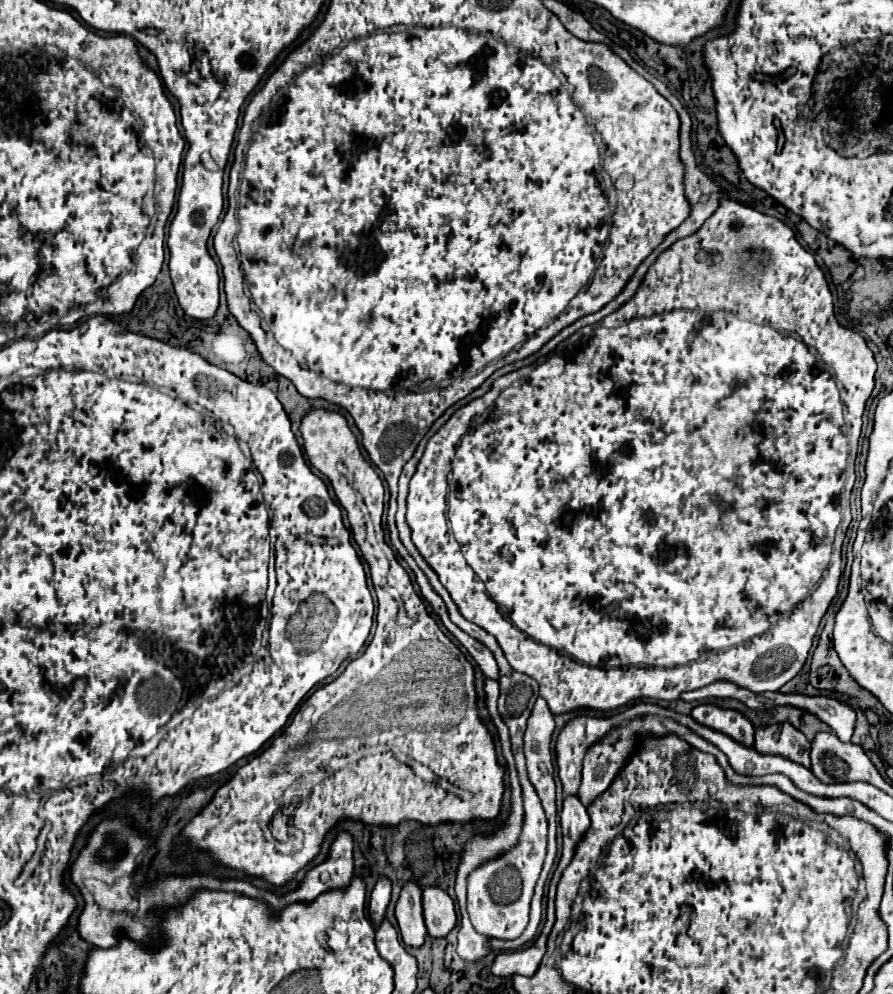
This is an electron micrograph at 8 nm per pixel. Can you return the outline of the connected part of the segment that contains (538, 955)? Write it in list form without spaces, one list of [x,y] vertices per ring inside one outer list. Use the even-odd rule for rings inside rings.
[[[546,930],[534,940],[532,946],[526,950],[516,950],[516,952],[500,952],[494,958],[492,964],[492,974],[494,976],[512,976],[512,974],[522,974],[522,976],[532,976],[544,956],[546,950]]]

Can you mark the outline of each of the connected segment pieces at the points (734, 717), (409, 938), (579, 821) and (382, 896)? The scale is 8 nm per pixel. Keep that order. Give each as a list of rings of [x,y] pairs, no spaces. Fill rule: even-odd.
[[[700,704],[692,710],[692,718],[708,728],[714,728],[714,730],[720,730],[720,732],[732,736],[734,740],[738,740],[746,746],[754,744],[754,728],[750,724],[750,720],[738,710],[720,708],[714,704]]]
[[[408,880],[402,886],[400,898],[396,902],[396,920],[400,926],[400,934],[404,944],[422,946],[426,936],[426,924],[422,918],[422,900],[420,900],[420,884],[416,880]]]
[[[566,796],[560,812],[562,826],[562,854],[574,854],[574,846],[590,826],[590,818],[586,808],[580,804],[576,796]]]
[[[382,876],[372,894],[370,894],[370,904],[368,904],[368,912],[370,912],[370,918],[372,922],[378,926],[382,920],[384,920],[384,912],[386,912],[386,906],[390,902],[390,892],[392,892],[392,884],[386,876]]]

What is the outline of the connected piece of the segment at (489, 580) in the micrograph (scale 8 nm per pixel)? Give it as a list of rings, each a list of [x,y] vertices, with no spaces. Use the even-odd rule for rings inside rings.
[[[722,198],[722,200],[720,200],[720,204],[718,204],[718,208],[716,208],[716,212],[714,212],[714,216],[710,216],[710,220],[706,220],[706,224],[702,224],[702,228],[700,228],[700,230],[698,230],[698,232],[694,232],[694,234],[690,234],[690,236],[686,236],[686,238],[684,238],[684,240],[678,240],[678,242],[674,242],[674,246],[670,246],[670,248],[668,248],[668,250],[664,250],[664,252],[662,252],[662,254],[660,254],[660,256],[658,256],[658,258],[656,258],[656,262],[654,262],[654,264],[652,264],[652,266],[650,266],[650,270],[648,270],[648,272],[646,272],[646,276],[644,276],[644,280],[642,280],[642,284],[640,284],[640,286],[638,286],[638,292],[636,292],[636,294],[634,294],[634,298],[630,298],[630,300],[628,300],[628,302],[624,302],[624,304],[622,304],[622,306],[620,306],[620,308],[618,308],[618,310],[616,310],[616,312],[612,312],[612,314],[608,314],[608,316],[606,316],[606,318],[604,318],[604,320],[602,320],[602,322],[600,322],[600,326],[598,326],[598,328],[594,328],[594,332],[592,332],[592,336],[590,336],[590,338],[586,338],[586,340],[584,340],[584,342],[580,342],[580,344],[576,344],[576,346],[570,346],[570,348],[564,348],[564,350],[560,350],[560,352],[556,352],[556,354],[554,354],[554,356],[550,356],[550,358],[548,358],[548,360],[546,360],[546,362],[544,362],[544,364],[540,364],[540,366],[536,366],[536,368],[534,368],[534,370],[532,370],[532,372],[530,372],[530,374],[528,374],[528,376],[524,376],[524,374],[526,374],[526,370],[516,370],[516,372],[510,372],[510,374],[506,374],[506,376],[502,376],[502,378],[498,378],[498,380],[496,380],[496,382],[494,382],[494,384],[492,384],[492,388],[490,388],[490,392],[488,392],[488,394],[484,394],[484,396],[482,396],[482,398],[476,398],[476,400],[472,400],[472,402],[470,402],[470,404],[466,404],[466,406],[462,406],[462,408],[458,408],[458,410],[456,410],[456,412],[454,412],[454,414],[452,414],[452,418],[450,418],[450,420],[448,420],[448,422],[446,422],[446,424],[444,424],[444,426],[442,426],[442,428],[440,428],[440,430],[438,430],[438,432],[436,432],[436,434],[434,434],[434,436],[432,436],[432,438],[430,438],[430,440],[428,440],[428,446],[426,446],[426,454],[424,454],[424,456],[422,456],[422,460],[420,460],[420,464],[418,464],[418,468],[416,468],[416,472],[414,472],[414,476],[412,476],[412,480],[410,480],[410,492],[408,492],[408,512],[406,512],[406,520],[408,520],[408,524],[410,524],[410,530],[412,530],[412,542],[414,542],[414,544],[416,544],[416,548],[418,548],[418,550],[420,550],[420,554],[422,554],[422,556],[424,556],[424,560],[426,560],[426,562],[428,562],[428,564],[430,564],[430,566],[432,566],[432,568],[434,568],[434,572],[436,572],[436,574],[438,574],[438,578],[440,578],[440,580],[442,580],[442,584],[444,584],[444,586],[446,586],[446,590],[448,590],[448,592],[450,592],[450,596],[452,596],[452,598],[454,598],[454,600],[456,600],[456,604],[458,604],[458,610],[460,610],[460,612],[462,612],[462,616],[464,616],[464,618],[466,618],[466,620],[470,620],[470,622],[474,622],[474,624],[478,624],[478,626],[482,626],[482,628],[484,628],[484,630],[486,630],[486,632],[490,632],[490,634],[492,634],[492,636],[494,636],[494,638],[496,638],[496,640],[498,640],[498,644],[500,644],[500,648],[502,648],[502,650],[504,650],[504,656],[506,656],[506,660],[508,660],[508,662],[510,662],[510,664],[512,664],[512,668],[514,668],[514,670],[518,670],[518,672],[524,672],[524,674],[528,674],[528,676],[532,676],[532,678],[534,678],[534,680],[536,680],[536,682],[538,682],[538,684],[540,684],[540,696],[542,696],[542,698],[544,698],[544,700],[546,700],[546,702],[548,702],[548,708],[550,708],[550,710],[552,710],[552,712],[554,712],[554,714],[562,714],[562,712],[570,712],[570,710],[574,710],[574,708],[596,708],[596,710],[612,710],[612,708],[618,708],[618,706],[624,706],[624,704],[630,704],[630,700],[638,700],[638,698],[662,698],[662,700],[676,700],[676,698],[678,698],[678,696],[680,696],[680,692],[684,692],[684,690],[696,690],[696,688],[702,688],[702,686],[706,686],[706,684],[710,684],[710,682],[714,682],[714,680],[728,680],[728,682],[734,682],[734,684],[738,684],[738,686],[742,686],[742,688],[748,688],[748,690],[752,690],[752,692],[766,692],[766,690],[774,690],[774,692],[776,692],[776,690],[780,690],[780,688],[782,688],[782,686],[784,686],[784,684],[786,684],[786,682],[788,682],[788,680],[792,680],[792,678],[794,678],[794,676],[796,676],[796,674],[798,674],[798,672],[800,672],[800,670],[802,670],[802,666],[804,666],[804,662],[806,662],[806,658],[808,658],[808,652],[810,652],[810,648],[812,648],[812,640],[814,640],[814,636],[816,636],[816,632],[818,632],[818,626],[820,626],[820,620],[822,620],[822,616],[824,616],[824,614],[826,614],[826,610],[828,610],[828,604],[830,604],[830,602],[832,602],[832,598],[834,598],[834,596],[836,596],[836,590],[838,590],[838,585],[839,585],[839,582],[840,582],[840,578],[841,578],[841,575],[842,575],[842,567],[843,567],[843,562],[842,562],[842,557],[841,557],[841,556],[842,556],[842,555],[841,555],[841,550],[842,550],[842,545],[843,545],[843,542],[844,542],[844,539],[845,539],[845,537],[846,537],[846,532],[847,532],[847,529],[848,529],[848,527],[849,527],[849,525],[850,525],[850,523],[851,523],[851,521],[852,521],[852,515],[851,515],[851,509],[850,509],[850,495],[851,495],[851,491],[852,491],[852,489],[853,489],[853,486],[854,486],[854,483],[855,483],[855,480],[856,480],[856,475],[855,475],[855,470],[854,470],[854,467],[855,467],[855,466],[854,466],[854,463],[855,463],[855,459],[856,459],[856,444],[858,444],[858,438],[860,438],[860,424],[862,424],[862,414],[864,414],[864,406],[866,406],[866,400],[868,400],[868,398],[870,398],[870,394],[872,394],[872,388],[874,388],[874,372],[876,372],[876,362],[874,362],[874,356],[872,356],[872,352],[870,352],[870,348],[868,348],[868,346],[866,346],[866,342],[864,342],[864,338],[862,338],[862,336],[858,336],[858,334],[856,334],[856,332],[852,332],[852,330],[848,330],[848,328],[844,328],[844,326],[840,326],[840,324],[838,324],[838,320],[836,320],[836,316],[834,316],[834,304],[832,304],[832,294],[830,294],[830,288],[828,288],[828,282],[826,282],[826,278],[824,278],[824,272],[822,272],[822,270],[820,270],[820,268],[818,268],[818,264],[816,264],[816,260],[814,260],[814,256],[812,256],[812,254],[810,254],[810,252],[806,252],[806,250],[804,250],[804,248],[802,248],[802,246],[800,246],[800,244],[798,244],[798,242],[796,242],[796,238],[794,238],[794,232],[792,232],[792,230],[790,230],[790,228],[788,228],[788,226],[786,226],[786,224],[784,224],[784,222],[782,222],[782,220],[778,220],[778,218],[774,218],[774,216],[766,216],[766,214],[762,214],[762,212],[758,212],[758,210],[754,210],[754,208],[750,208],[750,206],[744,206],[744,204],[740,204],[740,202],[736,202],[736,200],[728,200],[728,198]],[[748,248],[764,248],[764,250],[766,250],[766,252],[768,252],[768,256],[770,256],[770,258],[772,258],[772,262],[770,262],[770,264],[768,264],[768,266],[766,266],[766,268],[770,268],[770,272],[764,272],[764,274],[752,274],[752,278],[748,278],[748,280],[746,280],[746,282],[744,282],[744,284],[748,284],[748,288],[734,288],[734,272],[730,272],[730,254],[742,254],[742,252],[744,252],[744,250],[748,250]],[[674,308],[678,308],[678,309],[688,309],[688,310],[694,310],[694,308],[700,308],[700,310],[694,310],[694,312],[682,312],[682,310],[678,310],[678,312],[668,312],[668,310],[674,310]],[[806,346],[808,346],[808,348],[814,348],[814,350],[816,350],[816,352],[818,352],[818,354],[820,354],[820,358],[822,358],[822,360],[824,360],[824,364],[826,364],[826,366],[828,366],[828,368],[830,368],[830,370],[832,370],[832,372],[834,372],[834,378],[832,378],[832,376],[830,376],[830,372],[826,372],[826,368],[824,368],[824,364],[822,364],[822,362],[820,362],[820,360],[818,360],[818,356],[816,356],[816,354],[814,354],[814,352],[812,352],[812,350],[806,350]],[[450,480],[454,480],[454,484],[456,484],[456,492],[452,492],[452,494],[450,494],[450,496],[448,496],[448,495],[449,495],[449,493],[450,493],[450,491],[451,491],[451,490],[450,490],[450,486],[449,486],[449,481],[450,481]],[[620,610],[626,610],[626,618],[620,618],[620,616],[586,616],[586,612],[620,612]]]

